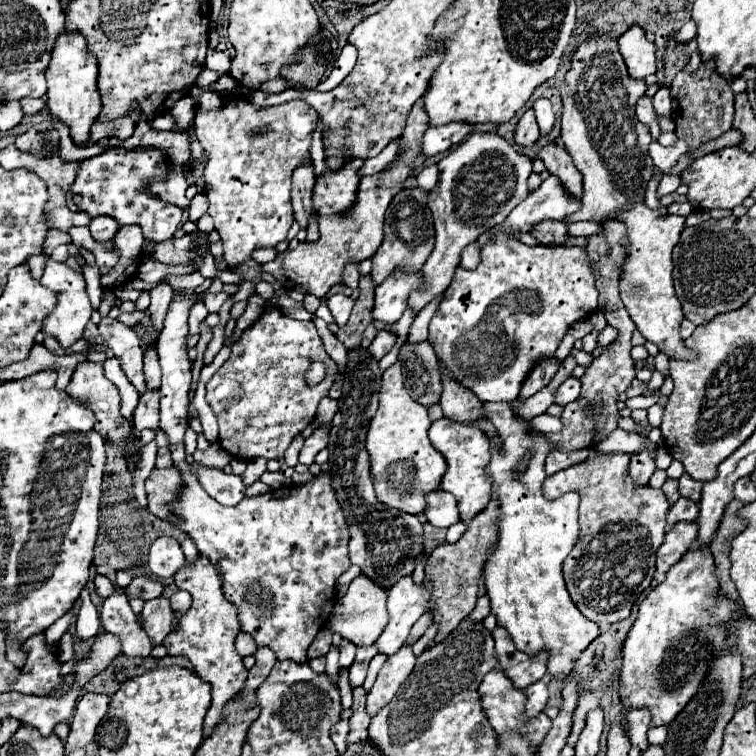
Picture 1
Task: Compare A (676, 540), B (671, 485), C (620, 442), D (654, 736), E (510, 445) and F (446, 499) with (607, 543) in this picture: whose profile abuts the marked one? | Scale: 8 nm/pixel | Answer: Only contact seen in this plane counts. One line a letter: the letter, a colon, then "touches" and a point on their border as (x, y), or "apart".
A: touches (657, 551)
B: touches (666, 496)
C: touches (611, 452)
D: apart
E: touches (571, 549)
F: apart

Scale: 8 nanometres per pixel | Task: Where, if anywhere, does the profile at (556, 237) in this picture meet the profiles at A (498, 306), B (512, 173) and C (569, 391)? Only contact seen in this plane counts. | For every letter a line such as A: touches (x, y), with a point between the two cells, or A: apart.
A: touches (551, 245)
B: apart
C: apart

